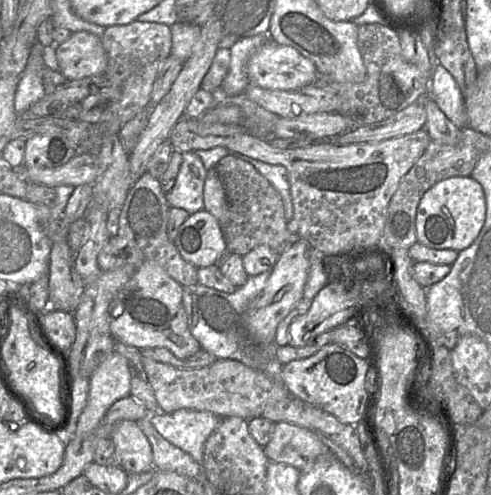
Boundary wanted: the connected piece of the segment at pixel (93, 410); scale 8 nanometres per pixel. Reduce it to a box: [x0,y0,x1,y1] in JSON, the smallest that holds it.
[74,351,130,437]

